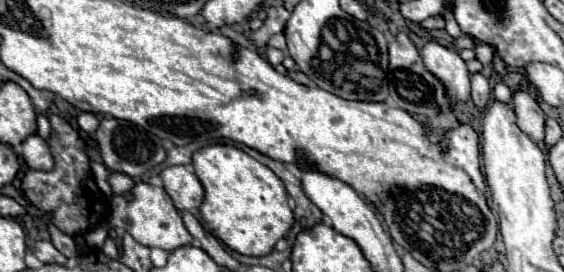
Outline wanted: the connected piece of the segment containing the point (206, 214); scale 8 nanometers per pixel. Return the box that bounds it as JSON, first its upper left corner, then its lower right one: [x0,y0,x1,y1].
[192,144,294,256]

